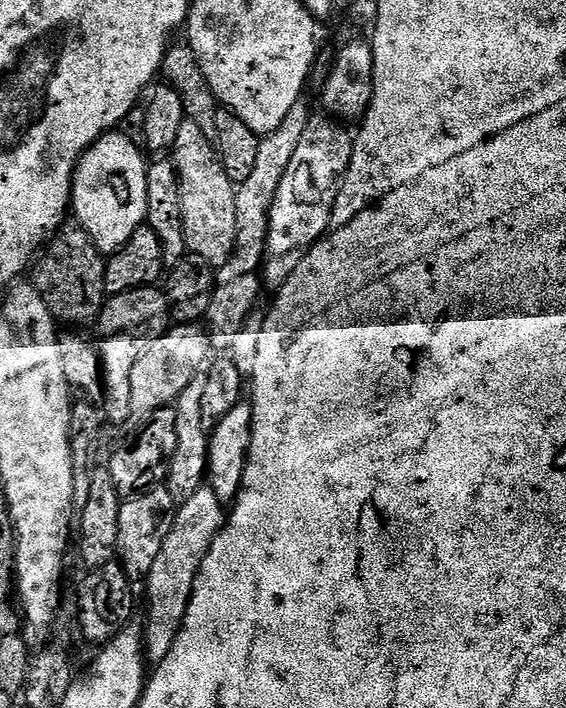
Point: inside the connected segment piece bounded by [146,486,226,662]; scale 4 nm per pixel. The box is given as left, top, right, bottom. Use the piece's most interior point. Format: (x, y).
(198, 521)

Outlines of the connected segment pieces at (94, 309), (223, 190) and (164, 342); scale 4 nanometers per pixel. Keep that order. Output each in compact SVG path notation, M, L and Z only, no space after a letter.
M84 227L67 228L51 241L47 249L48 257L44 260L44 268L48 271L46 299L52 305L52 312L57 321L64 323L65 320L68 324L92 324L96 319L101 319L106 303L106 256Z
M185 119L184 129L178 134L174 149L180 179L184 183L184 238L193 257L199 258L205 265L219 266L227 262L236 249L236 235L240 232L240 208L236 204L238 188L214 148L212 153L202 129L197 121Z
M180 322L169 327L145 347L132 375L132 407L135 419L147 422L159 410L175 405L180 395L205 370L204 363L212 356L212 340L196 322Z

